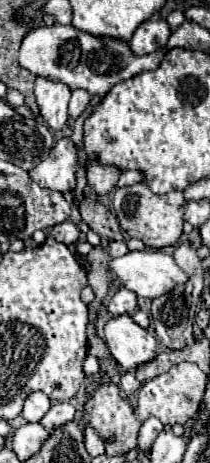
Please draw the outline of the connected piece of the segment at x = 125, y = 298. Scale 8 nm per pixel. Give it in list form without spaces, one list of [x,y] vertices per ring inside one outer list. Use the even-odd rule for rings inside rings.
[[[119,288],[117,294],[111,298],[111,302],[107,304],[107,310],[111,316],[131,314],[135,308],[137,308],[137,294],[127,288]]]

